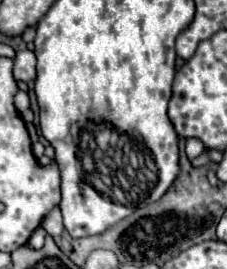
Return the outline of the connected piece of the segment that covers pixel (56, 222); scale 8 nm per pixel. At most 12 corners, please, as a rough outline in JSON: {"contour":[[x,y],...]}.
{"contour":[[58,205],[42,219],[48,235],[64,231]]}

